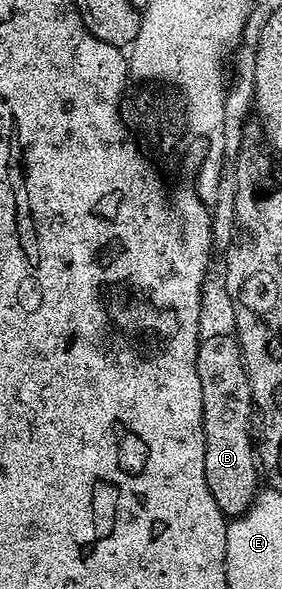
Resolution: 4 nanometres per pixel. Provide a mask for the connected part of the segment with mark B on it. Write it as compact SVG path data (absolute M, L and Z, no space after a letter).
M211 332L200 341L197 376L201 376L201 404L205 432L205 480L217 508L224 516L246 512L261 490L256 445L253 443L253 405L249 377L238 338L227 332Z

